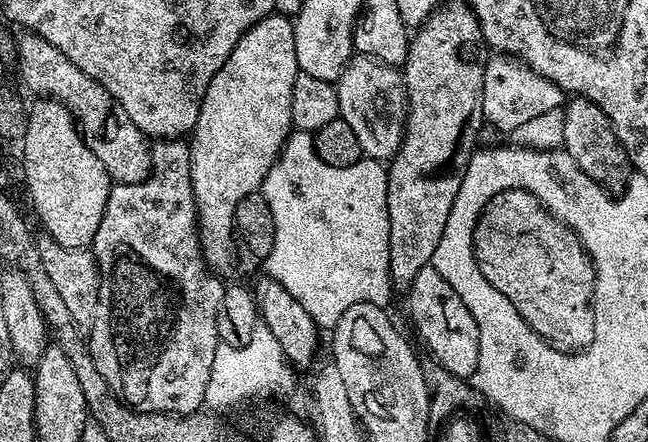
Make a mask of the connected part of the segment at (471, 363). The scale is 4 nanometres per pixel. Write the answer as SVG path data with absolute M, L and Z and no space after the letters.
M430 266L415 274L411 286L406 291L408 316L420 335L420 340L432 351L431 359L440 364L450 374L471 378L478 366L478 326L466 310L466 302L454 294L454 286Z

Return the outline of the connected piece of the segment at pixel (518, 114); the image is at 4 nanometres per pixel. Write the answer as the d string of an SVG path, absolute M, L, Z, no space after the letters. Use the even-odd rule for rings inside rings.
M494 54L484 64L482 108L487 123L510 134L527 121L545 112L561 109L566 102L566 94L559 86L544 76L539 76L523 61Z

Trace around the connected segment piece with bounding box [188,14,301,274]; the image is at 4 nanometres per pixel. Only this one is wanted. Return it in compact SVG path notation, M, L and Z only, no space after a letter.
M273 14L262 18L262 22L258 22L253 28L246 30L246 34L242 34L242 38L238 40L238 46L234 46L234 50L230 50L230 58L226 58L226 62L222 62L222 70L218 70L218 74L214 74L214 78L210 78L210 86L206 86L206 98L202 98L202 110L198 110L198 122L190 133L188 149L190 150L190 178L192 179L194 202L196 203L196 226L200 230L200 252L204 256L205 264L213 273L225 274L224 272L231 270L232 263L236 260L236 248L238 252L238 240L234 235L238 202L242 202L242 198L246 198L251 192L259 192L263 189L266 174L280 157L280 151L284 149L284 144L293 131L290 98L294 94L294 82L300 73L298 58L294 50L292 20L286 16Z

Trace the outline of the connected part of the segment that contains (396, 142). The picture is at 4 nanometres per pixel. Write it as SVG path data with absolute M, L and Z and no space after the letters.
M352 58L335 81L340 107L339 119L354 130L358 146L370 160L388 162L404 140L404 122L408 118L404 77L391 64L381 64L371 58Z

